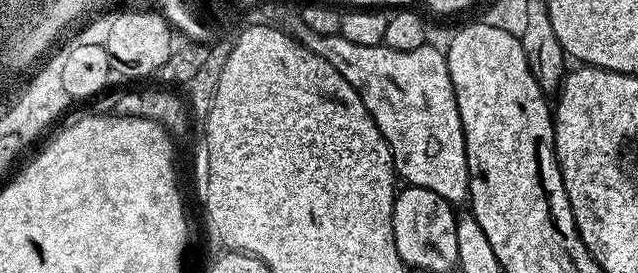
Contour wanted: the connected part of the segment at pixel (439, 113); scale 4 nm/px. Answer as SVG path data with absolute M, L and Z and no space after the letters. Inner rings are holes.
M301 20L294 24L295 40L321 55L361 95L391 148L396 174L402 180L404 177L407 185L425 187L446 201L466 202L467 144L444 50L434 49L431 43L417 47L417 51L393 51L384 44L361 47L338 33L317 35Z

